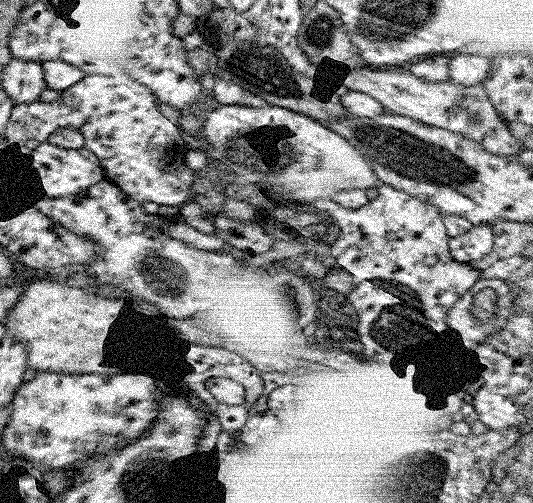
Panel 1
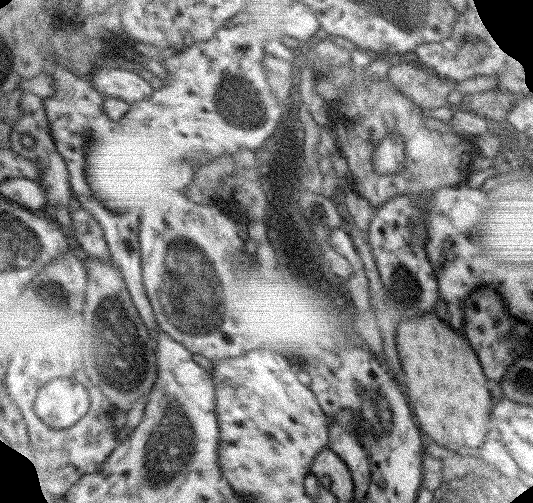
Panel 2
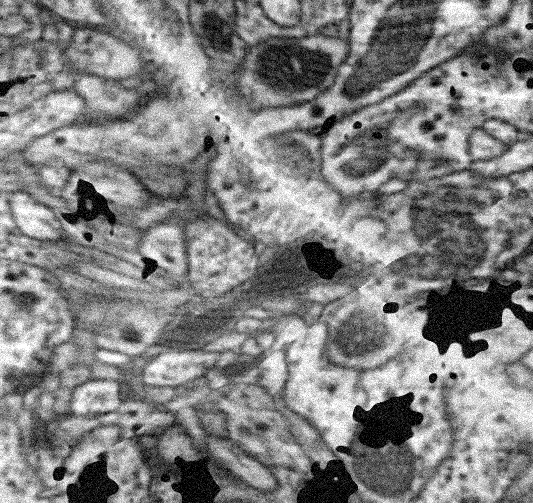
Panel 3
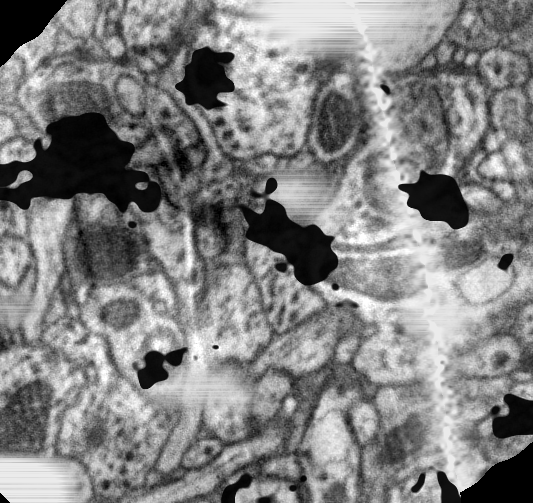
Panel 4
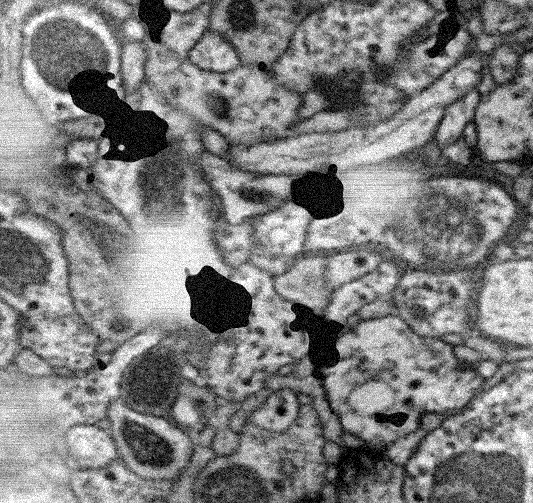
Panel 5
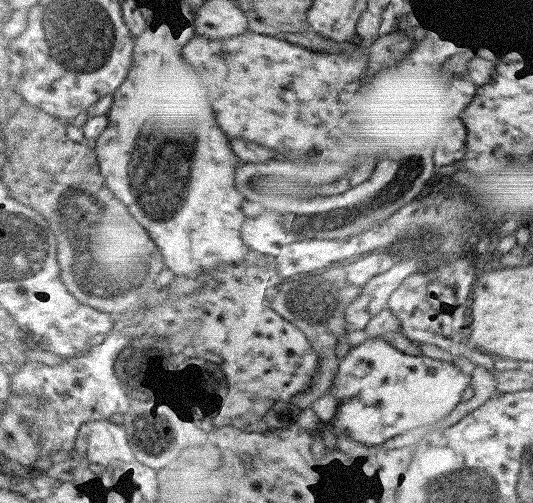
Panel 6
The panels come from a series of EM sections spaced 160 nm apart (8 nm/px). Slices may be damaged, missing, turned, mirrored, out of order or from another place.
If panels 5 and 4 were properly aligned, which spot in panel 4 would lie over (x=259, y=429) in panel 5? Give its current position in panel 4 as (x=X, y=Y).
(x=145, y=141)

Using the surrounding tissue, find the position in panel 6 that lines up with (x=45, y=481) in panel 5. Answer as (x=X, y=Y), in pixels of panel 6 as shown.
(x=62, y=474)

